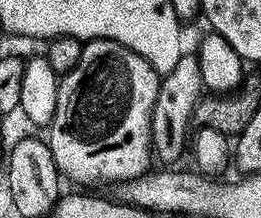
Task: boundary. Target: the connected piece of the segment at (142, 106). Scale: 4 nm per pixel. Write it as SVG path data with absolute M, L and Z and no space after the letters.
M91 39L84 44L78 64L59 80L55 115L47 128L47 142L58 172L81 183L98 179L110 185L146 174L151 167L152 110L162 81L156 69L143 57L115 41Z

